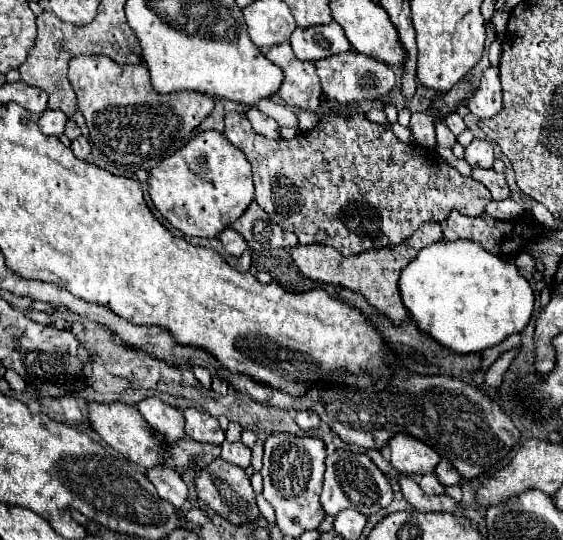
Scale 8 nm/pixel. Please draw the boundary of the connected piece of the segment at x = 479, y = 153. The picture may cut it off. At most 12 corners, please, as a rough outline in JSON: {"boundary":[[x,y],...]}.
{"boundary":[[473,139],[465,149],[471,167],[493,167],[493,145]]}

